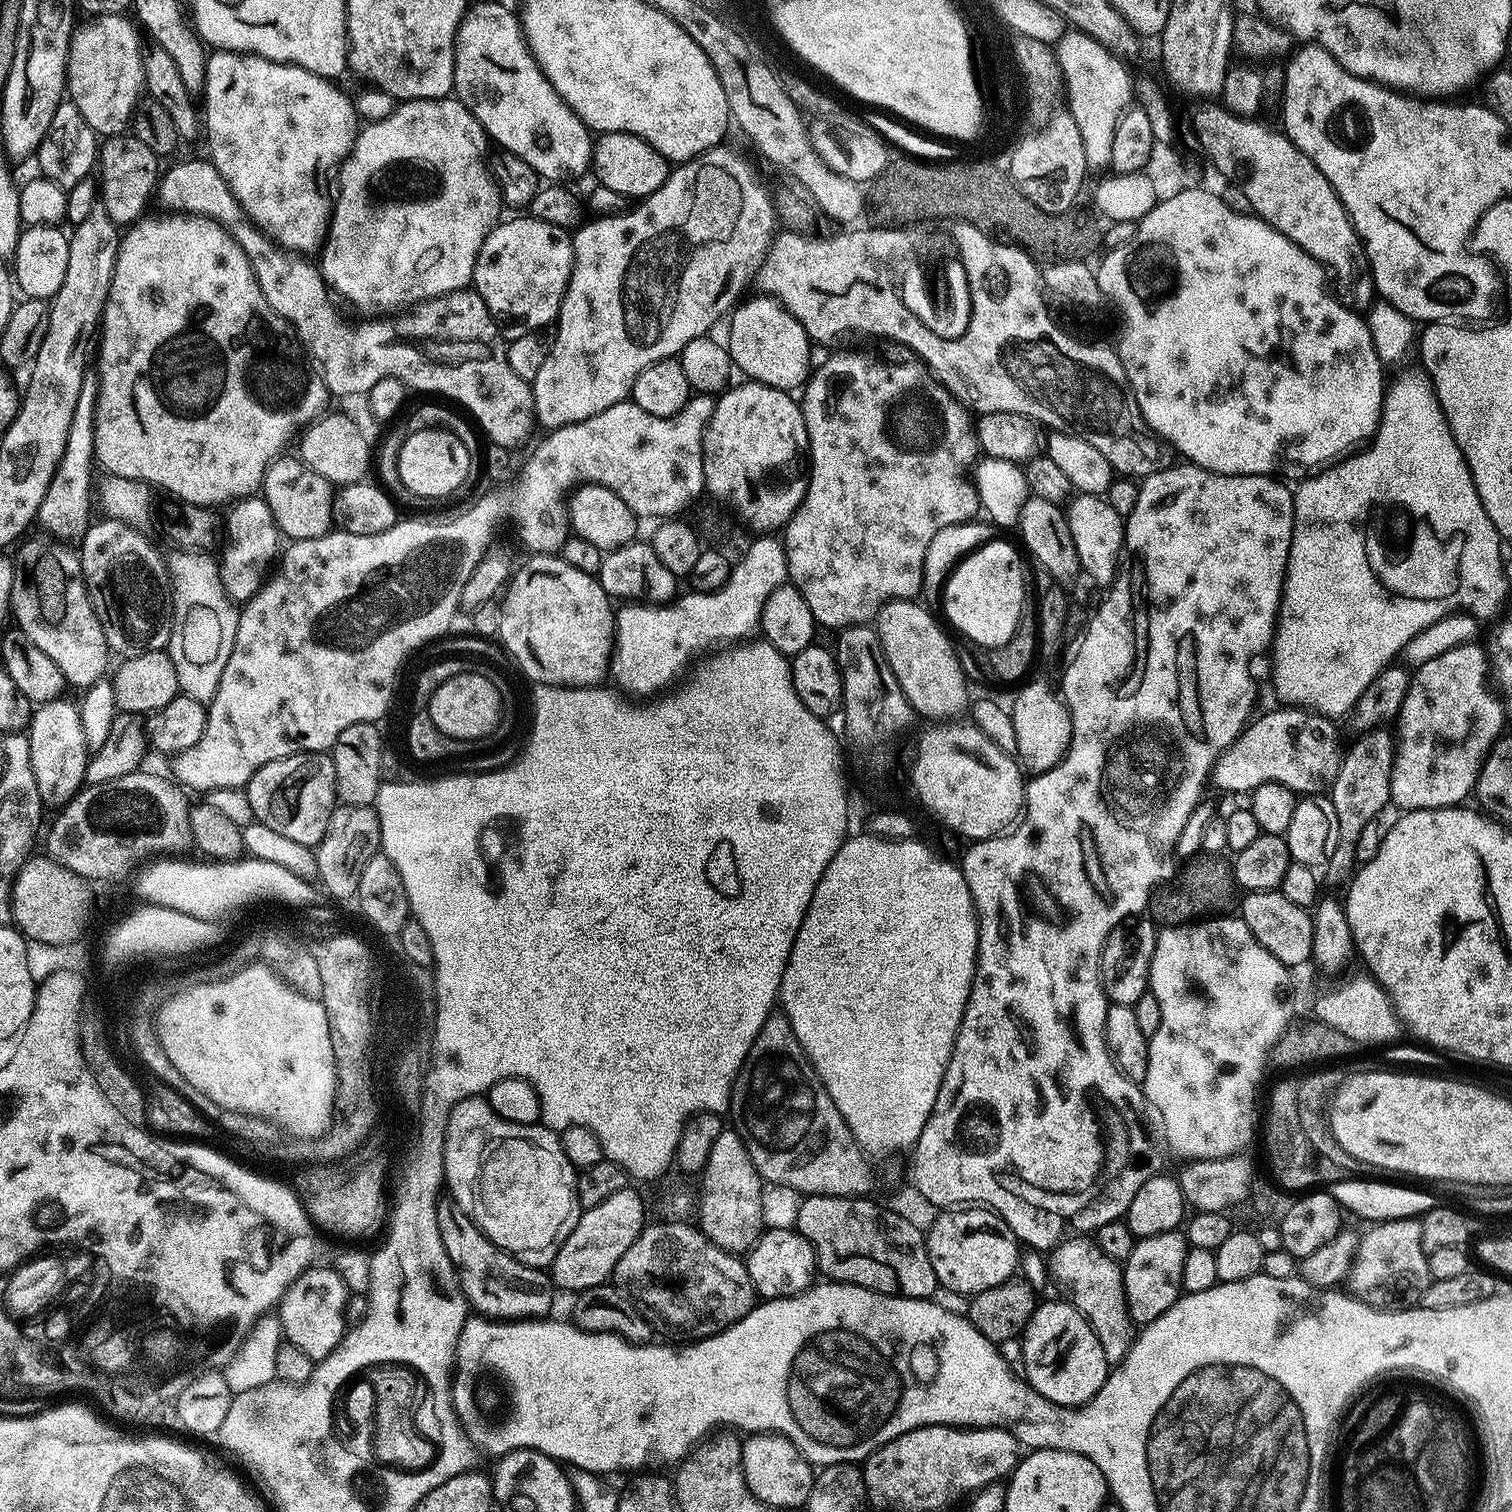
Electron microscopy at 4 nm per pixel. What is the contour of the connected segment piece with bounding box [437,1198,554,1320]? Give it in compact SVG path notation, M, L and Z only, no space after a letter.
M440 1198L437 1202L438 1231L442 1236L442 1244L449 1255L449 1262L453 1269L460 1271L460 1288L464 1299L479 1315L497 1320L526 1320L529 1318L544 1318L552 1308L552 1292L554 1285L549 1273L542 1268L529 1268L527 1264L516 1259L508 1252L504 1252L494 1241L489 1240L481 1232L480 1227L471 1215L455 1199Z

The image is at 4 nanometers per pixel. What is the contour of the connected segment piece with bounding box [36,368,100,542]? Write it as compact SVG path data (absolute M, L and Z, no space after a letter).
M87 368L83 372L82 389L78 394L78 403L74 410L74 419L70 426L66 450L62 462L51 479L50 487L39 507L37 523L43 531L68 542L83 539L90 523L90 490L92 488L92 468L95 467L95 448L93 430L98 397L100 397L100 374L97 369Z

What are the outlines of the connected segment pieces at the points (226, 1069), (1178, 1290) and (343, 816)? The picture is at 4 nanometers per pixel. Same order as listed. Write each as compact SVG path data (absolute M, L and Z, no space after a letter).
M251 963L224 979L189 983L155 1009L155 1027L157 1038L169 1062L174 1064L175 1069L182 1074L186 1082L190 1082L195 1089L206 1094L225 1113L232 1108L248 1108L248 1112L276 1112L284 1114L284 1120L288 1120L290 1130L298 1134L304 1132L308 1137L324 1135L324 1120L328 1120L326 1103L327 1100L332 1101L332 1048L328 1048L328 1028L325 1027L324 1012L317 1007L316 1003L306 1002L304 996L296 996L296 992L288 992L288 988L284 988L284 984L280 984L280 980L272 976L272 972L264 972L264 968L256 968Z
M1179 1231L1156 1234L1137 1239L1130 1258L1123 1261L1124 1298L1128 1317L1136 1326L1154 1322L1182 1295L1182 1262L1189 1245Z
M337 803L330 814L330 822L326 826L326 834L322 834L319 844L315 845L316 874L319 883L336 900L352 900L358 890L358 882L362 878L362 870L366 870L366 862L381 851L380 823L375 807L350 806Z

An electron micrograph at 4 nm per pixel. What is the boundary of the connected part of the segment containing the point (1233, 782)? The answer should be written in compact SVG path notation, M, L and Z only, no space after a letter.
M1280 706L1278 710L1268 712L1253 719L1243 734L1219 757L1213 765L1213 779L1220 780L1222 789L1228 792L1251 793L1260 785L1280 784L1299 795L1321 795L1331 789L1333 782L1340 773L1343 760L1343 749L1340 738L1329 717L1299 706Z

